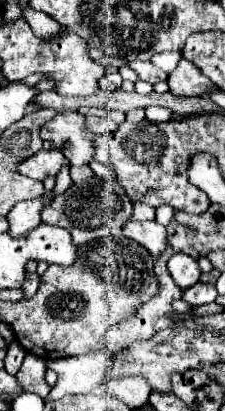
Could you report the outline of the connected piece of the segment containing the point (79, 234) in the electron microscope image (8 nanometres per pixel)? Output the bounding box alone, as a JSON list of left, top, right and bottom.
[41,177,133,245]

